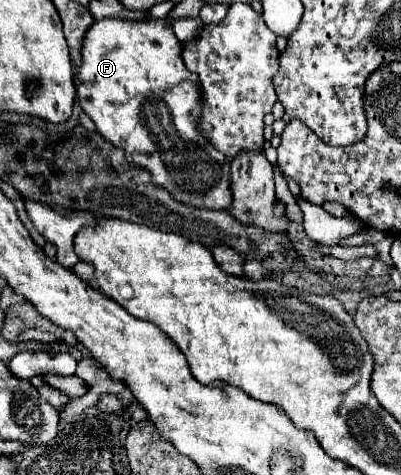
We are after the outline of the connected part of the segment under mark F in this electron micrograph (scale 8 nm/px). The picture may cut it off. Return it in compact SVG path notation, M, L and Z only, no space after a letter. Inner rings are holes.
M94 20L84 36L80 54L82 64L78 68L78 74L74 76L74 82L80 106L92 118L96 130L114 146L122 148L128 162L146 168L152 174L152 182L164 186L178 202L210 210L228 210L230 162L222 152L214 150L208 140L196 130L196 112L198 106L202 106L200 90L194 74L186 70L182 62L182 42L172 32L168 20Z

